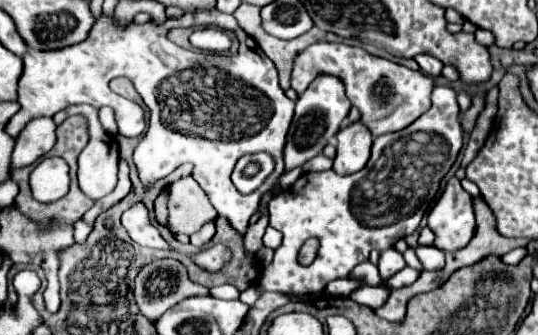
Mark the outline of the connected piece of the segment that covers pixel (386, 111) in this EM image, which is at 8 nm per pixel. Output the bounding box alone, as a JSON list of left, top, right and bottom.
[292,42,434,136]

